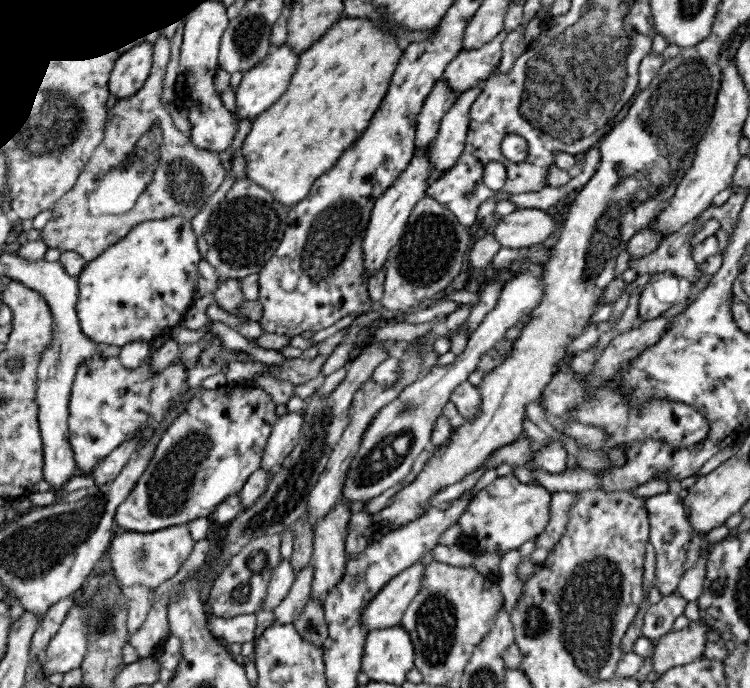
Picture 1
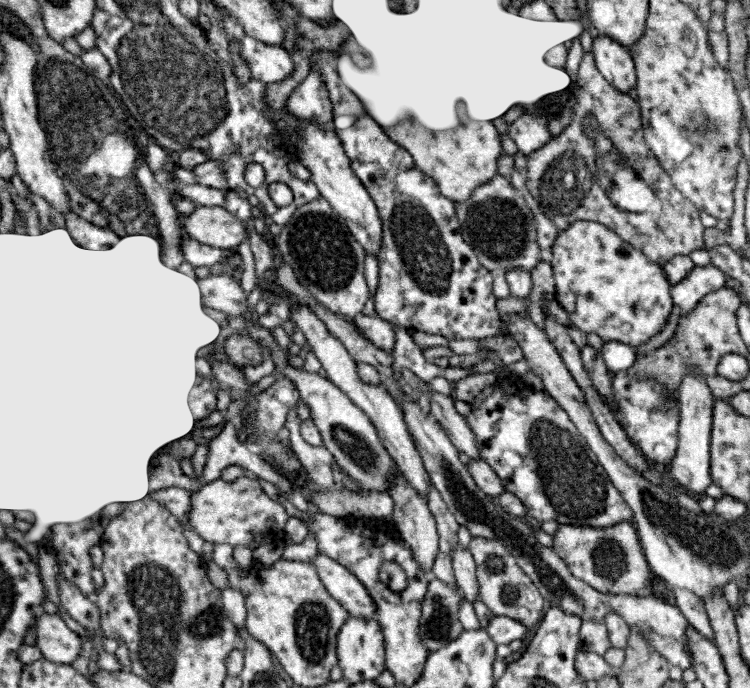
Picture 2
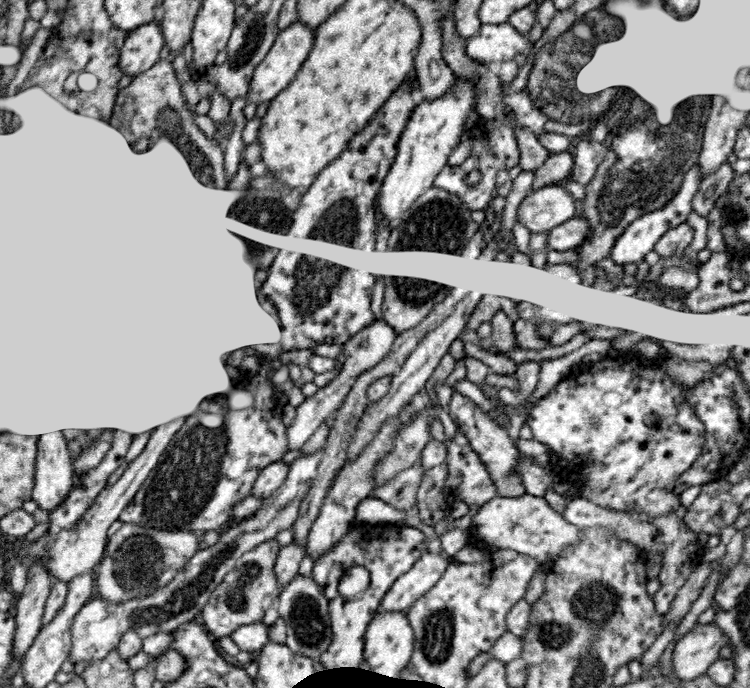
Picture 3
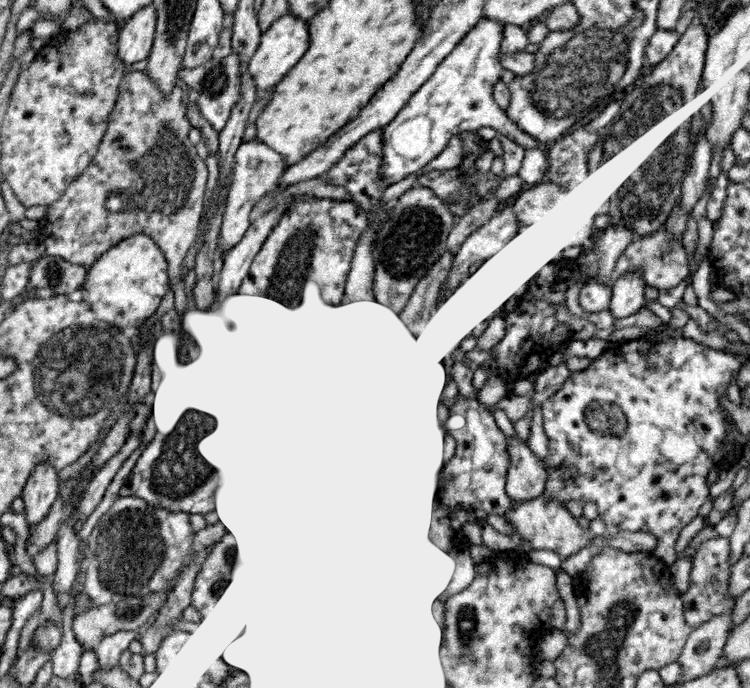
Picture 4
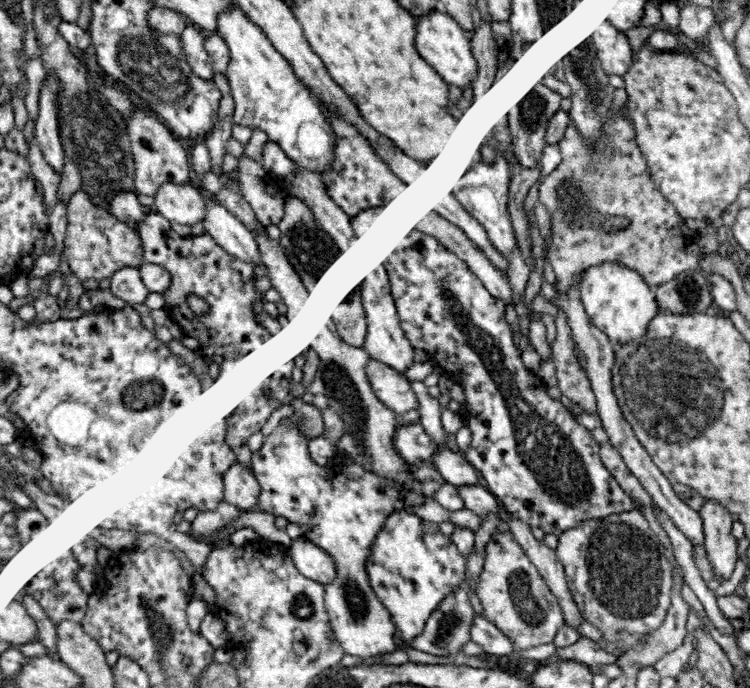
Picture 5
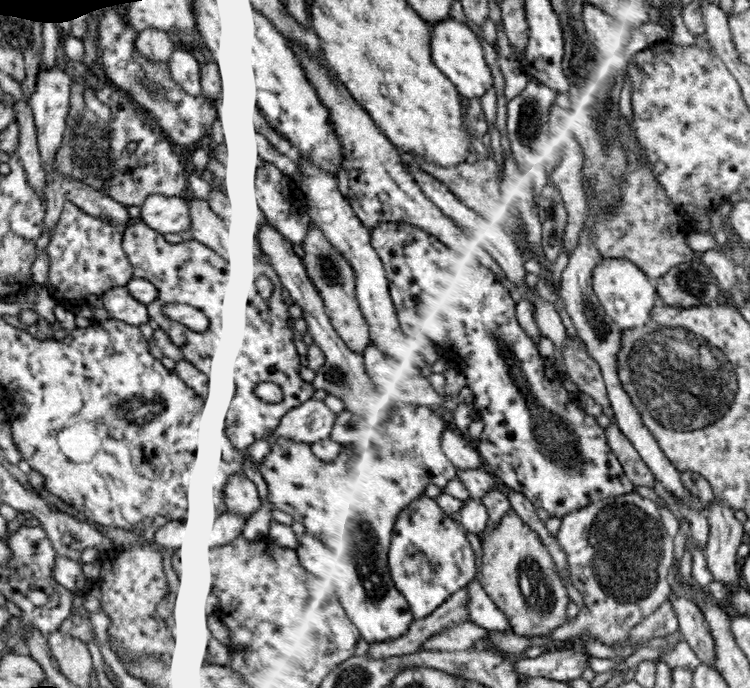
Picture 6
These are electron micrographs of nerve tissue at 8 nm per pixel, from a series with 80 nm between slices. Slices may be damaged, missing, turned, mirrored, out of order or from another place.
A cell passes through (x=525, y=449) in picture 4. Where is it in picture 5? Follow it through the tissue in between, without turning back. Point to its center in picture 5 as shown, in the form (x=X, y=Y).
(x=239, y=487)

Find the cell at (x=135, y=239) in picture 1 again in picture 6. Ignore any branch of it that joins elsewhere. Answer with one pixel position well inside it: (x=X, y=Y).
(x=625, y=294)

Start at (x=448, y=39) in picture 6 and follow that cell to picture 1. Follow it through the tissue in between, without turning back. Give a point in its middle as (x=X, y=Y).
(x=260, y=88)

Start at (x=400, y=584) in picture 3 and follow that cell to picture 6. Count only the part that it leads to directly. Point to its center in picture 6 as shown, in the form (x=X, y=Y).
(x=318, y=561)

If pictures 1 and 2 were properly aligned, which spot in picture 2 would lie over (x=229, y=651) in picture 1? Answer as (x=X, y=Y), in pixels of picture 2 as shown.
(x=520, y=651)

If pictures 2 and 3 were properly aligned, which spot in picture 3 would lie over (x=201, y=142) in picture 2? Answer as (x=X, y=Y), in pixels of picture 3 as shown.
(x=551, y=127)

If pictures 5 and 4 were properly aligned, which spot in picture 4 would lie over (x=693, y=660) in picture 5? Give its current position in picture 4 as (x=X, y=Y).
(x=62, y=638)

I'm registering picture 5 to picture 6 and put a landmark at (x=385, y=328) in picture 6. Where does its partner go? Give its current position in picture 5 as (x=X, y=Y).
(x=386, y=333)

